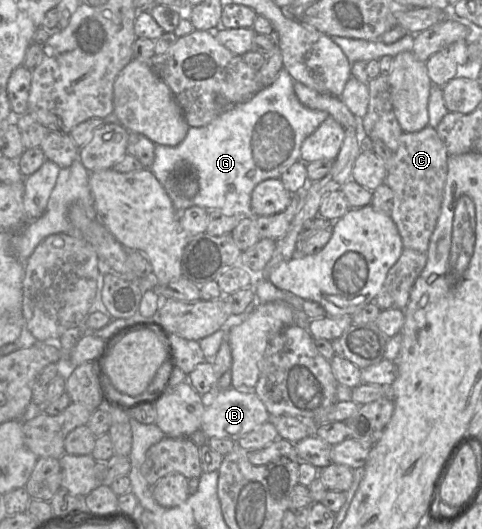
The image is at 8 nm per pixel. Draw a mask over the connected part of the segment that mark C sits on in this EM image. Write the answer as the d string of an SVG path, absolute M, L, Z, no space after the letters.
M427 126L418 132L403 133L399 139L397 150L393 152L392 158L387 163L385 183L394 195L390 217L397 226L404 249L411 249L419 253L426 253L428 250L429 241L441 211L448 171L448 157L447 149L436 129Z

